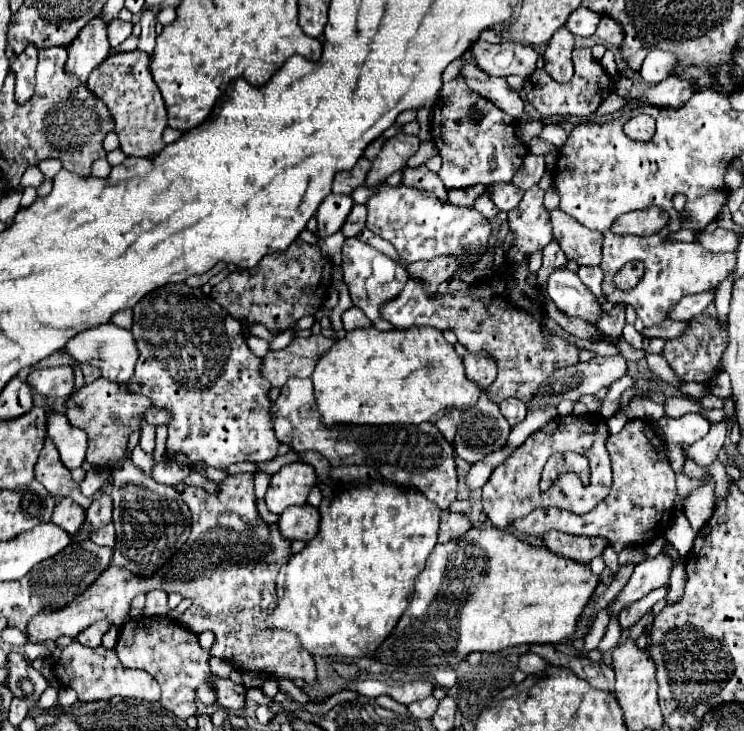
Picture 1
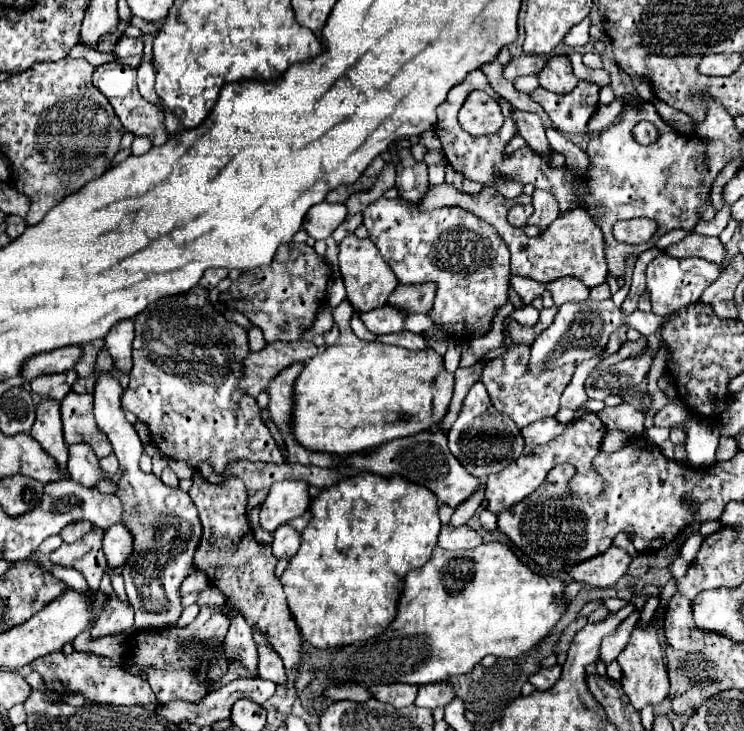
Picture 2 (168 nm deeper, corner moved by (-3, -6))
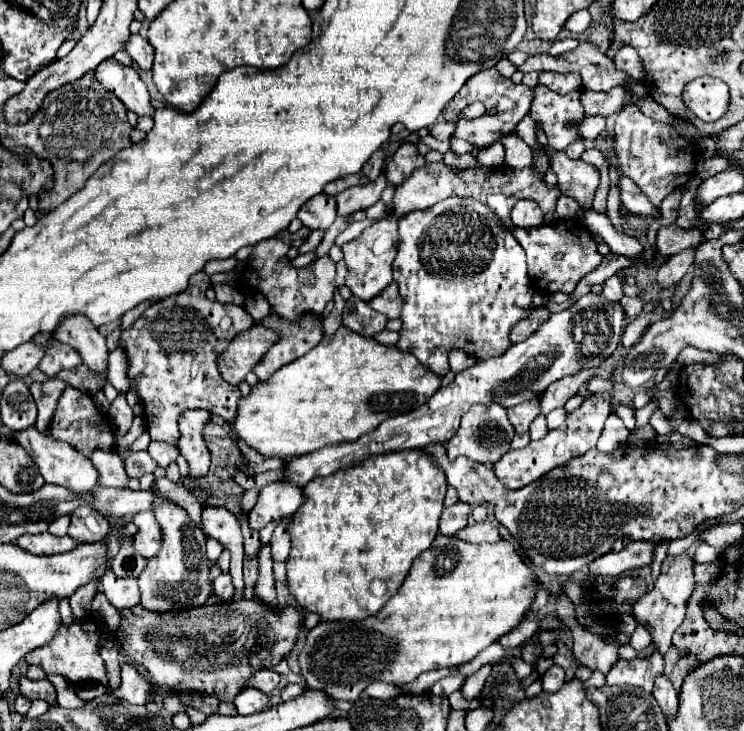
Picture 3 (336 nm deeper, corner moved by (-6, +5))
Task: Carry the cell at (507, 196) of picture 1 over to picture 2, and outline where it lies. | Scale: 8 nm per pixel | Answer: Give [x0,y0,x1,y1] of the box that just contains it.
[509,204,533,228]

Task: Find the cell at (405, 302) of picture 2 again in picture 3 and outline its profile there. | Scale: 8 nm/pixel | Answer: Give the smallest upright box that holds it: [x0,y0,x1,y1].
[370,285,402,319]

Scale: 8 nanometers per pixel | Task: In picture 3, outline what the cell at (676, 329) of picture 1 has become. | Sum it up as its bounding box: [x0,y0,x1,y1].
[542,367,598,415]

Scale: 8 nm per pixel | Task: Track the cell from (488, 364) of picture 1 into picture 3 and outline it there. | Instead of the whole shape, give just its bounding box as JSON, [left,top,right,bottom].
[446,405,514,467]

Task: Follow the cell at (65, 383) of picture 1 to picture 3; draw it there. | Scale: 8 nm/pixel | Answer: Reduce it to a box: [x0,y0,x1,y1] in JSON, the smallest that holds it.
[38,343,82,377]

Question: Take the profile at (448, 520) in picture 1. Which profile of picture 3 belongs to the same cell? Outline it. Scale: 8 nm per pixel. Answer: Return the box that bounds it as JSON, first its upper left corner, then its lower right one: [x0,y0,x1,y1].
[456,521,500,543]

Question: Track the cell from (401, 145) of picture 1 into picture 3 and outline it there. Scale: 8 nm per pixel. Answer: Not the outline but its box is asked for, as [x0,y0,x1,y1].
[336,175,386,215]

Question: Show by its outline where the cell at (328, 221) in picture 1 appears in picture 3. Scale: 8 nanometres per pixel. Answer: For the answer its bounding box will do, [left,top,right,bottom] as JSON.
[298,193,338,229]

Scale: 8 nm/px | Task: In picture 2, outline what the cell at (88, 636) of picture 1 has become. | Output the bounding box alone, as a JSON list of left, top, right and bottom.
[91,574,133,638]

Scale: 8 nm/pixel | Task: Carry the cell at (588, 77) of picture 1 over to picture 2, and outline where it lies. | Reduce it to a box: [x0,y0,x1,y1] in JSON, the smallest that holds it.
[529,82,599,136]

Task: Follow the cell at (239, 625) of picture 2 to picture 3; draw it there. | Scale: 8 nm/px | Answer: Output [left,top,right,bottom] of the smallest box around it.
[202,507,244,601]

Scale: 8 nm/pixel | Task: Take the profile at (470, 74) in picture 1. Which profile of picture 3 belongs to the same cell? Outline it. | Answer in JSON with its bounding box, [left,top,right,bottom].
[536,125,600,207]

